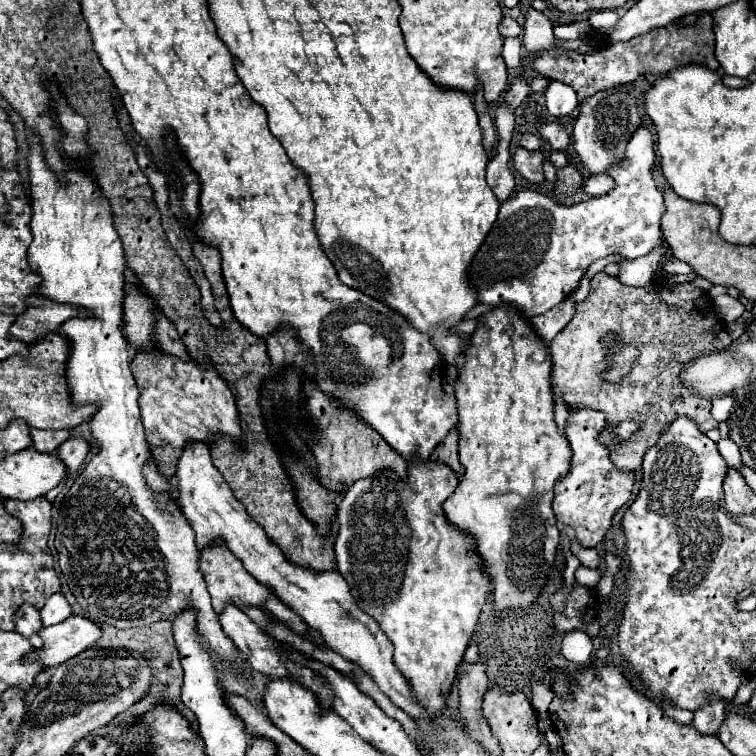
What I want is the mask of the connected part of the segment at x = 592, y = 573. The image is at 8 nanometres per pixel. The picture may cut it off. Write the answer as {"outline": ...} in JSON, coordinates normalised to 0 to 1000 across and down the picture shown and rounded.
{"outline":[[[767,749],[761,757],[761,766],[771,776],[787,778],[795,766],[795,758],[792,754]]]}

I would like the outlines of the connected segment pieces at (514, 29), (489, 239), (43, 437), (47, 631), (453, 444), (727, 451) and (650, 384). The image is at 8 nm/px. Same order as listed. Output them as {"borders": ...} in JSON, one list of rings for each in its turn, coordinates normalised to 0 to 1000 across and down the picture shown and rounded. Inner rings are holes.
{"borders":[[[[667,22],[664,25],[664,46],[667,49],[683,49],[683,46],[688,46],[688,33],[677,22]]],[[[847,168],[833,184],[825,210],[804,221],[804,231],[815,239],[815,247],[796,261],[754,274],[709,250],[690,250],[672,261],[619,356],[622,377],[635,396],[632,401],[677,401],[688,411],[696,411],[698,419],[706,419],[728,411],[762,385],[767,369],[788,343],[817,332],[825,332],[828,343],[841,343],[873,324],[873,290],[881,274],[862,237],[862,192],[860,173]],[[817,316],[828,316],[828,321],[817,327]]],[[[42,567],[42,581],[45,581],[45,594],[53,599],[71,599],[95,573],[93,570],[53,570]]],[[[95,813],[85,824],[56,829],[53,843],[58,848],[58,856],[32,869],[32,874],[50,872],[63,882],[74,882],[127,851],[135,843],[135,835],[124,821],[108,813]]],[[[598,565],[593,570],[593,575],[587,578],[587,583],[577,589],[577,594],[571,597],[569,607],[590,612],[593,618],[598,618],[601,623],[606,623],[608,628],[614,626],[614,618],[608,615],[608,607],[606,607],[606,567],[603,565]]],[[[955,581],[950,586],[950,594],[952,594],[952,602],[958,604],[958,610],[960,610],[963,618],[968,618],[968,620],[979,620],[981,618],[979,597],[976,597],[976,591],[966,581]]],[[[799,358],[788,361],[780,369],[780,388],[778,393],[762,403],[762,414],[757,425],[733,446],[728,454],[730,464],[730,512],[735,520],[741,520],[749,530],[751,538],[783,538],[788,544],[796,544],[802,554],[807,557],[807,567],[799,570],[794,578],[799,586],[804,586],[810,597],[810,610],[820,620],[847,620],[852,599],[870,586],[873,575],[886,565],[886,560],[894,552],[913,552],[926,570],[939,570],[950,567],[952,560],[939,549],[939,528],[926,528],[923,522],[915,522],[897,501],[905,480],[915,478],[915,472],[937,467],[937,464],[958,464],[966,454],[968,446],[960,438],[960,427],[939,409],[921,409],[921,398],[926,393],[934,393],[934,385],[918,380],[918,374],[884,374],[884,372],[865,372],[865,382],[854,380],[831,380],[817,372],[817,366],[807,366]],[[802,443],[815,443],[810,446],[812,451],[823,451],[836,459],[847,459],[847,480],[841,480],[817,507],[804,507],[799,504],[796,493],[804,485],[804,454]],[[820,557],[844,557],[849,560],[849,567],[836,575],[836,581],[817,586],[810,575],[810,565]]]]}

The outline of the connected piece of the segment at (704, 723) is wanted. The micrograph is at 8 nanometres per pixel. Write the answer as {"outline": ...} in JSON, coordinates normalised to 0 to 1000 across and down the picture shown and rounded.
{"outline":[[[942,919],[931,935],[923,935],[918,940],[918,962],[929,972],[947,972],[952,956],[960,946],[960,927],[955,927],[950,919]]]}

